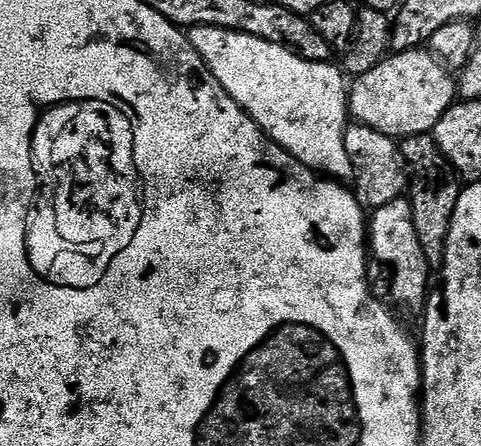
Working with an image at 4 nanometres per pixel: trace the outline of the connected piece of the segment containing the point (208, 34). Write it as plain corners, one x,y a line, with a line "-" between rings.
196,27
187,33
189,42
198,50
202,62
214,74
214,78
242,106
256,125
278,146
282,146
298,162
302,162
313,172
321,173
341,182
352,180
350,154
346,154
346,138
344,131
350,123
348,110
349,85
346,76
335,63
310,62
290,49
274,42
266,42
262,38
245,36
243,32
231,32
218,27

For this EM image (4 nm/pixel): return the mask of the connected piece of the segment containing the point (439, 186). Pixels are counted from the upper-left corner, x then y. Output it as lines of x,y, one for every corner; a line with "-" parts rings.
435,135
405,136
399,141
399,146
410,173
410,199
414,210
414,228
418,230
418,243
422,245
422,254
426,254
429,269
436,270
444,262
446,242
450,234
454,210
458,206
462,184
456,169
442,154

